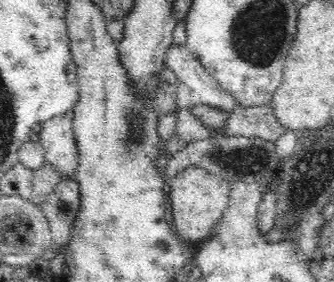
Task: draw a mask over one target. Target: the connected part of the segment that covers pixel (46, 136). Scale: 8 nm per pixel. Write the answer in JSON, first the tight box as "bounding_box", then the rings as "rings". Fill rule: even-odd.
{"bounding_box":[38,112,79,178],"rings":[[[71,112],[56,116],[42,124],[38,133],[39,144],[45,153],[45,162],[51,164],[63,178],[74,176],[79,165],[73,122]]]}

